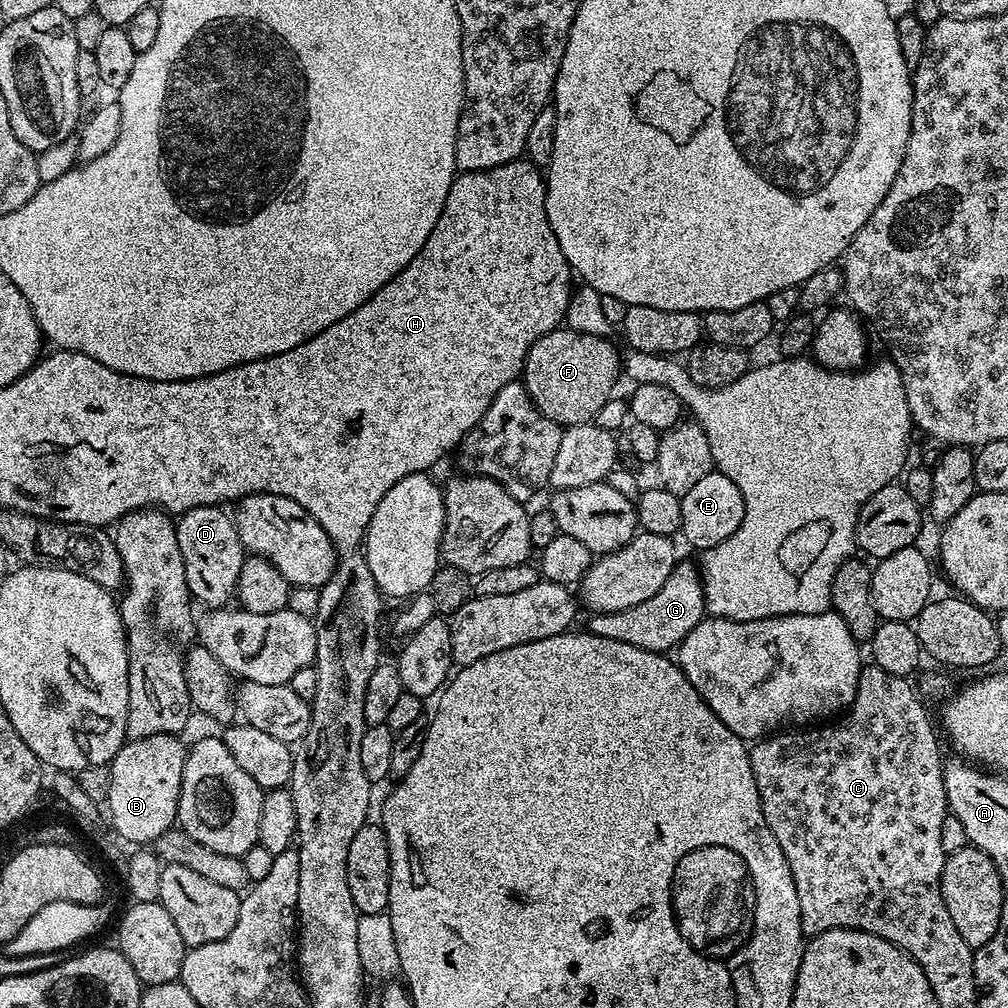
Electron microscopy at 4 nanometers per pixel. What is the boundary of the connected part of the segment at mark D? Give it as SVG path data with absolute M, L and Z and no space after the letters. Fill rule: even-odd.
M211 504L188 506L175 521L178 546L186 566L186 582L191 595L204 606L224 606L233 599L238 574L242 570L246 553L235 519L223 512L223 507Z

